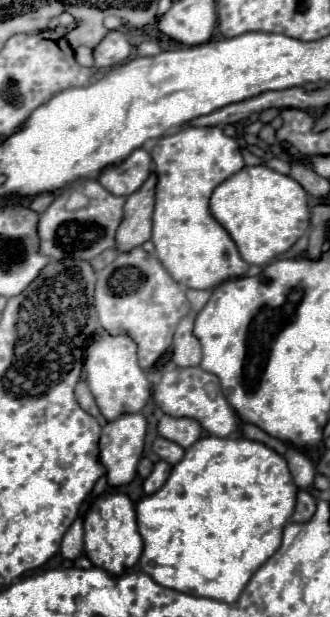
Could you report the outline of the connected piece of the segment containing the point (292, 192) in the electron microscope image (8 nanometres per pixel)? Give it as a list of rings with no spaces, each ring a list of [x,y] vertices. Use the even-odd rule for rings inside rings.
[[[244,166],[224,180],[210,198],[210,214],[236,242],[240,256],[248,264],[264,266],[278,254],[284,254],[308,230],[310,210],[304,188],[290,176],[278,174],[266,166]]]

